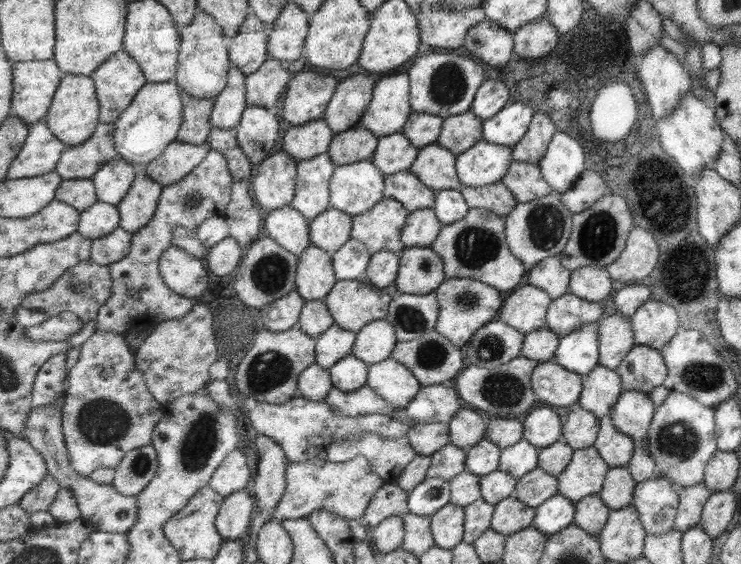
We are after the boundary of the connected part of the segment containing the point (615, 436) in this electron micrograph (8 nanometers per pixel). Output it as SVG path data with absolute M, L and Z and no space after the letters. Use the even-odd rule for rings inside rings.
M610 414L599 418L598 431L592 447L607 466L626 466L633 453L629 436L617 432L611 424Z

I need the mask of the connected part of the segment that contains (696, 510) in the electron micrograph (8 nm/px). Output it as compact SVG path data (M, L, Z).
M702 482L683 487L678 493L678 505L674 514L672 528L683 532L697 526L703 503L710 493L711 491L707 490Z

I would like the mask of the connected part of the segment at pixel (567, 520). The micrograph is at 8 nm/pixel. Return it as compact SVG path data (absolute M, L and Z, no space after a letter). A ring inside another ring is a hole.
M556 492L536 507L530 525L548 536L565 529L573 524L573 521L575 521L574 504L563 494Z

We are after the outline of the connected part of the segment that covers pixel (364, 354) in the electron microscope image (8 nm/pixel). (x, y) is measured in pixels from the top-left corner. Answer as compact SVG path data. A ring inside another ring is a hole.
M373 321L358 333L352 354L369 366L377 365L392 356L398 342L396 328L391 322Z

